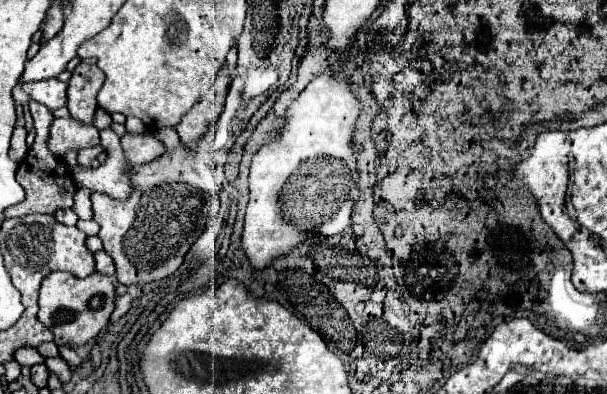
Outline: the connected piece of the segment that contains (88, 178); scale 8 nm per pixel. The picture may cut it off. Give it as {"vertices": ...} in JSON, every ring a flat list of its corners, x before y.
{"vertices":[[103,129,101,131,101,143,107,151,107,161,99,165,97,169,85,169,77,163,73,169,73,177,77,179,79,185,87,187,89,191,105,193,113,199,127,199,131,193,131,163,125,159,119,137,113,129]]}

